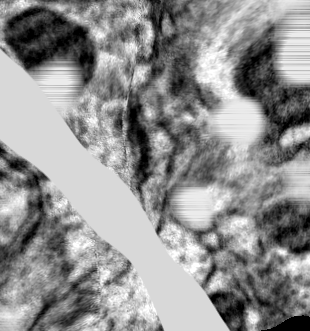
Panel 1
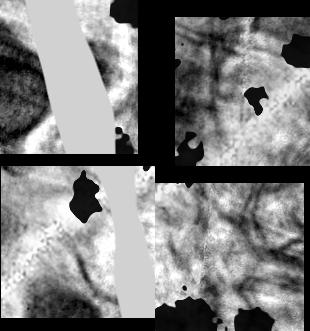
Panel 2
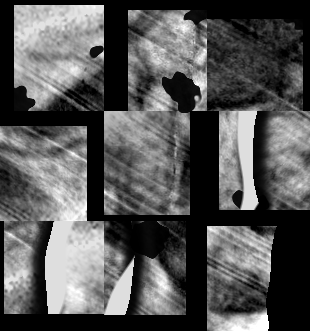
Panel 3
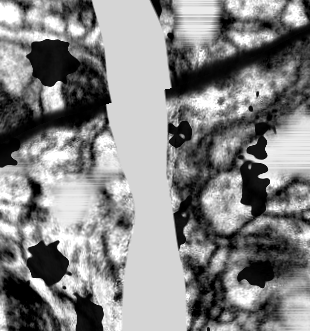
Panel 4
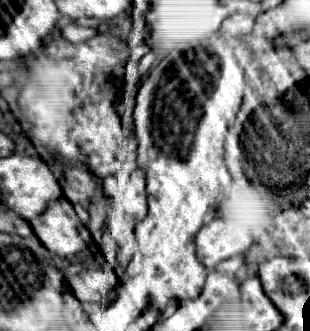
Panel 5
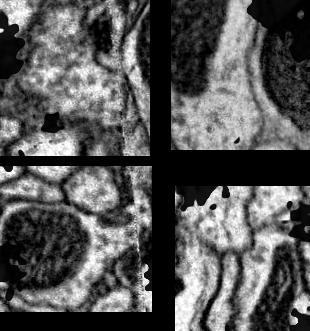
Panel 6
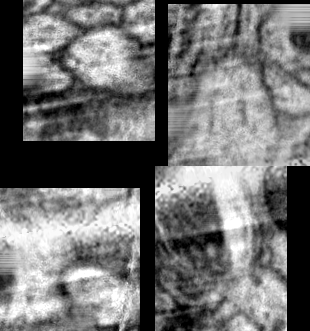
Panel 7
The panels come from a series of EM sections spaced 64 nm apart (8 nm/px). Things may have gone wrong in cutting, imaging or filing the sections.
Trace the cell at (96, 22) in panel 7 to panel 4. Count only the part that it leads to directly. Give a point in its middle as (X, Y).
(300, 198)

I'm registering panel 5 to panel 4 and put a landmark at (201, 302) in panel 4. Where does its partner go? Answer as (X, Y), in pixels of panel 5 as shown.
(72, 325)

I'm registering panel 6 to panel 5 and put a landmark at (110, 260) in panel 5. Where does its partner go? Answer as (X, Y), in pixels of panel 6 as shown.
(136, 208)

